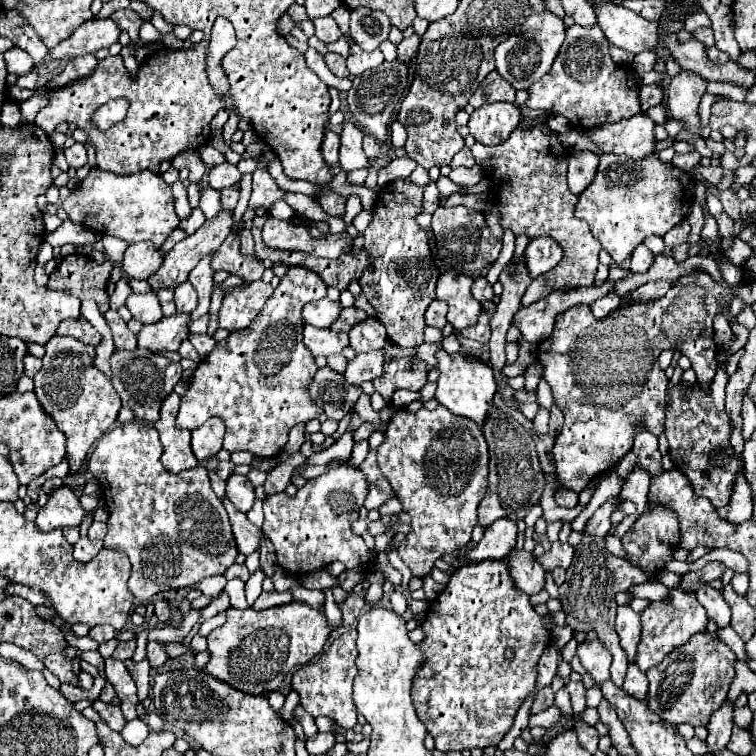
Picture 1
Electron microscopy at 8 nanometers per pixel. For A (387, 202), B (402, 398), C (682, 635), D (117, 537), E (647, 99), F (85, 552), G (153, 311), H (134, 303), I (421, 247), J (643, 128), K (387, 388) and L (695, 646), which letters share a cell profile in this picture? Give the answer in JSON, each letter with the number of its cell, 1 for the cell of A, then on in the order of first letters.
{"A":1,"B":2,"C":3,"D":4,"E":5,"F":6,"G":7,"H":7,"I":1,"J":8,"K":9,"L":10}

